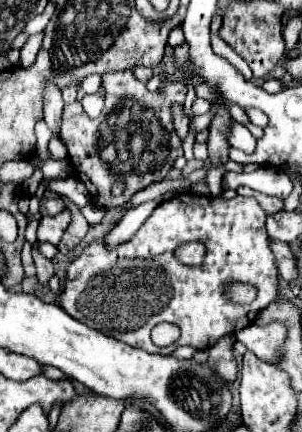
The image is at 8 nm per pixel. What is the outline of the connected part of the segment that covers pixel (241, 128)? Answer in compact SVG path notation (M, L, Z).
M233 121L231 133L229 133L229 141L233 143L235 149L241 149L245 153L253 153L255 151L255 137L251 135L251 131L245 125L241 125L237 121Z

